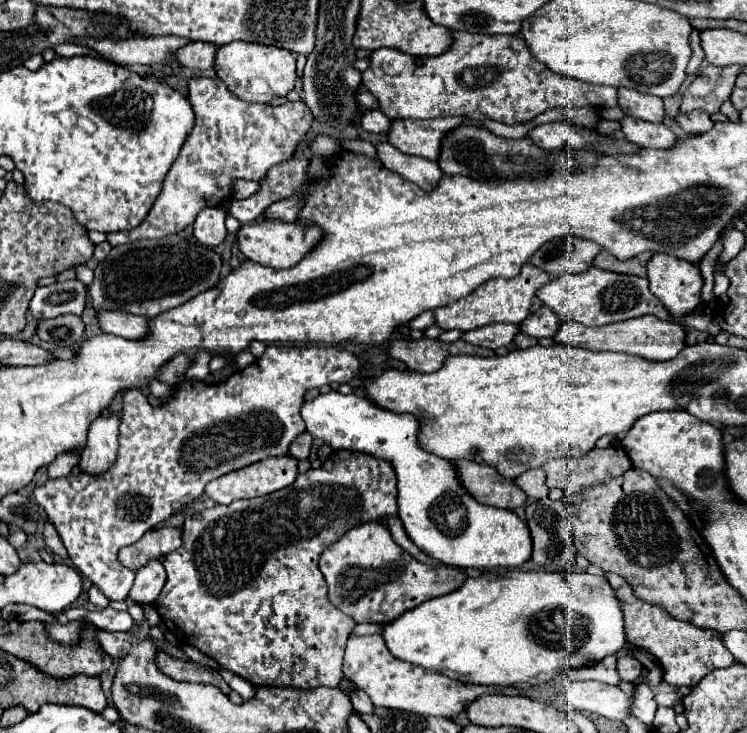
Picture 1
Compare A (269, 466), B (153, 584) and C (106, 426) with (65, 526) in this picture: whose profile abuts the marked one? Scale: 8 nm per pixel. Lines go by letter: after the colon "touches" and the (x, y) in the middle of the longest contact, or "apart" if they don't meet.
A: touches (241, 468)
B: touches (132, 583)
C: touches (115, 454)

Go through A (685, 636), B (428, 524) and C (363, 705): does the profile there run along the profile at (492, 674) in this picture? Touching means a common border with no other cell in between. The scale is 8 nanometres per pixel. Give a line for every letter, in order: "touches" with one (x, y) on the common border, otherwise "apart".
A: touches (620, 608)
B: touches (500, 569)
C: apart

